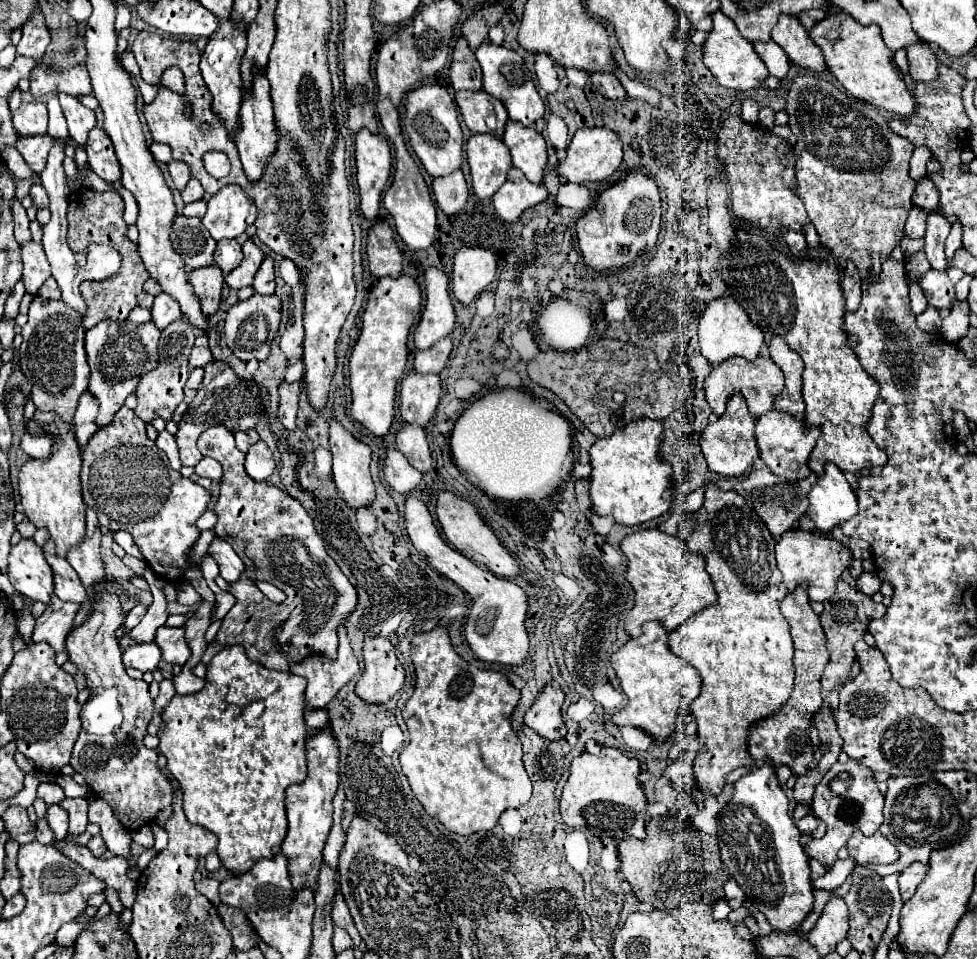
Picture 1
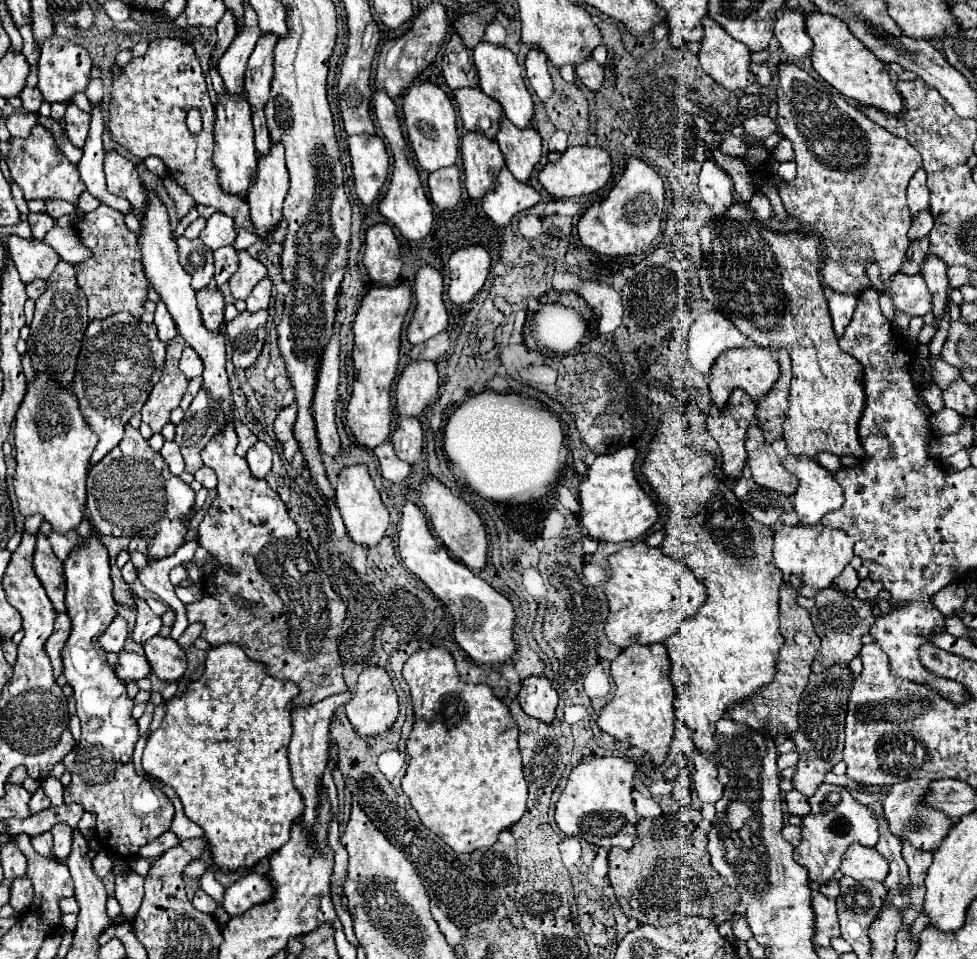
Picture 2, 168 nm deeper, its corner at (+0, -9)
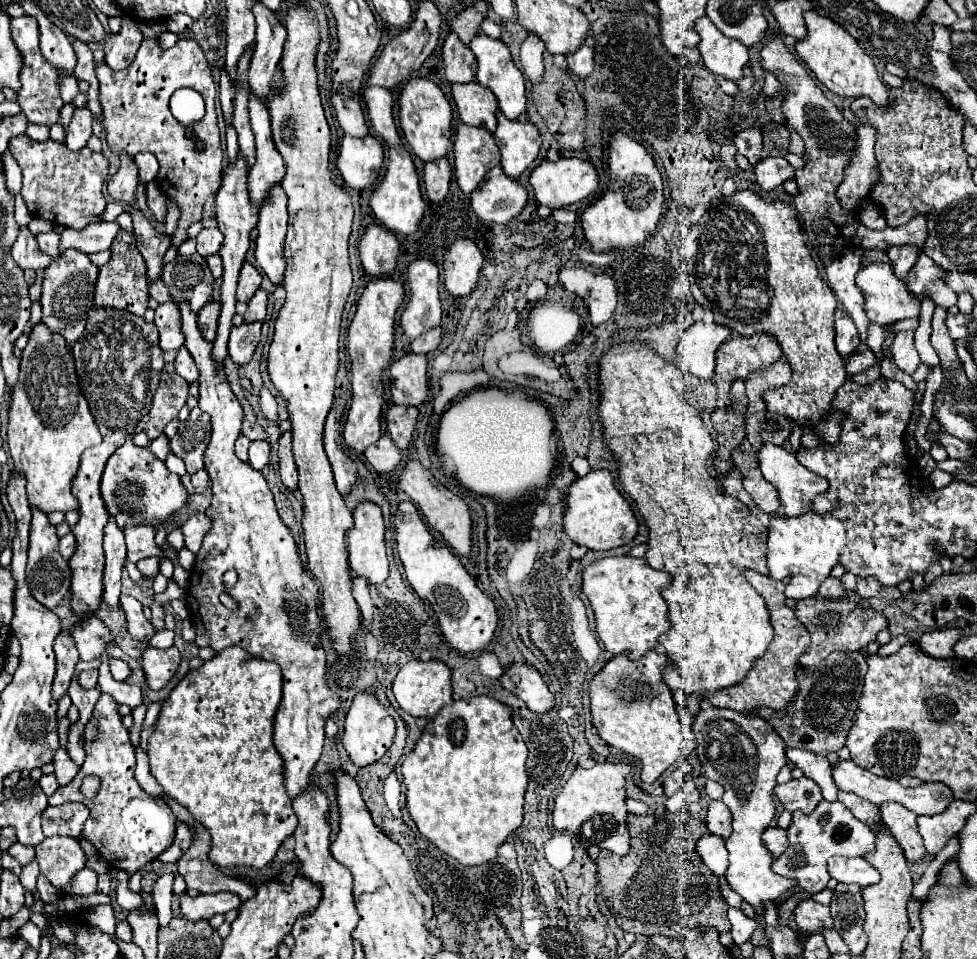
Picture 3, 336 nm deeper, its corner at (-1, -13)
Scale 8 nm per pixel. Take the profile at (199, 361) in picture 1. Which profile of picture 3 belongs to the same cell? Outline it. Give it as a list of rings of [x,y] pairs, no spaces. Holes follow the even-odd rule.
[[[185,346],[177,352],[175,368],[177,368],[177,374],[179,374],[181,378],[185,378],[189,384],[199,378],[199,372],[197,372],[197,368],[195,368],[195,364],[193,364],[193,358],[189,356],[189,350],[187,350]]]

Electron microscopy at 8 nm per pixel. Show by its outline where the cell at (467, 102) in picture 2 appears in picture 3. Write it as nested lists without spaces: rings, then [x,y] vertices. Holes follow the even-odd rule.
[[[477,82],[467,84],[451,84],[451,94],[457,104],[459,118],[469,126],[483,126],[489,132],[495,130],[495,110],[497,100],[493,92]]]

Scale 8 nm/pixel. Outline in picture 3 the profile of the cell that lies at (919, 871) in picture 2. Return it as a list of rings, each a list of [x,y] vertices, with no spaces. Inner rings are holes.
[[[881,804],[879,808],[881,808],[883,822],[889,826],[893,836],[901,844],[907,860],[913,864],[923,864],[925,846],[917,832],[915,812],[909,812],[903,804]]]

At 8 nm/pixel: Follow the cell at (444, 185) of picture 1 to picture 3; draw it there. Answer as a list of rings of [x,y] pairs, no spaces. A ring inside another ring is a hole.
[[[447,158],[425,162],[423,184],[431,202],[441,202],[447,196],[449,180],[451,180],[451,166]]]

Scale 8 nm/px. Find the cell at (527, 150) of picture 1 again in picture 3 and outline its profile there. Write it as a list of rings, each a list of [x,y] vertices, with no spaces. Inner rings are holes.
[[[499,110],[495,116],[497,130],[493,136],[501,152],[501,166],[509,178],[519,178],[523,170],[537,158],[541,148],[541,134],[529,120],[509,120]]]

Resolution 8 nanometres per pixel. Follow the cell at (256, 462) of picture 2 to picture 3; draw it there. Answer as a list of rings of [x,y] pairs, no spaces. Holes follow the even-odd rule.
[[[255,440],[249,446],[249,464],[255,470],[263,470],[263,466],[267,466],[269,462],[269,442],[265,440]]]

